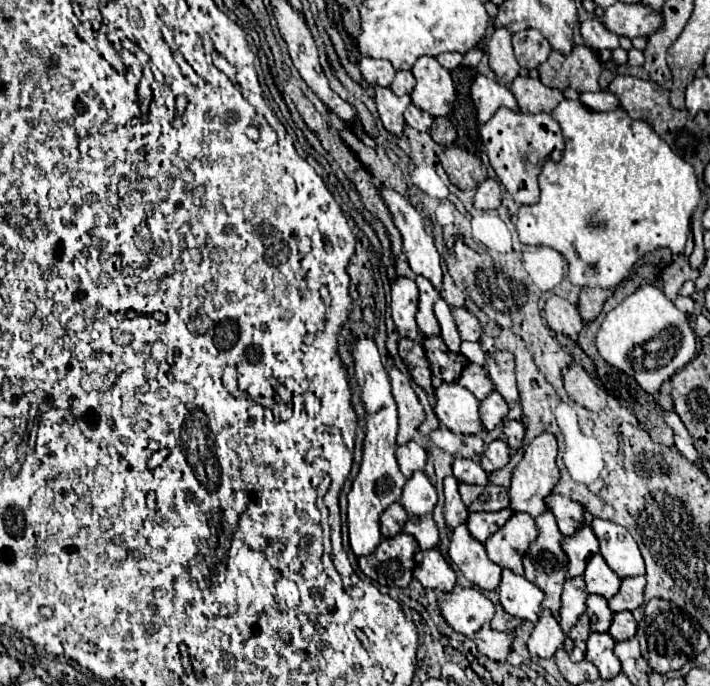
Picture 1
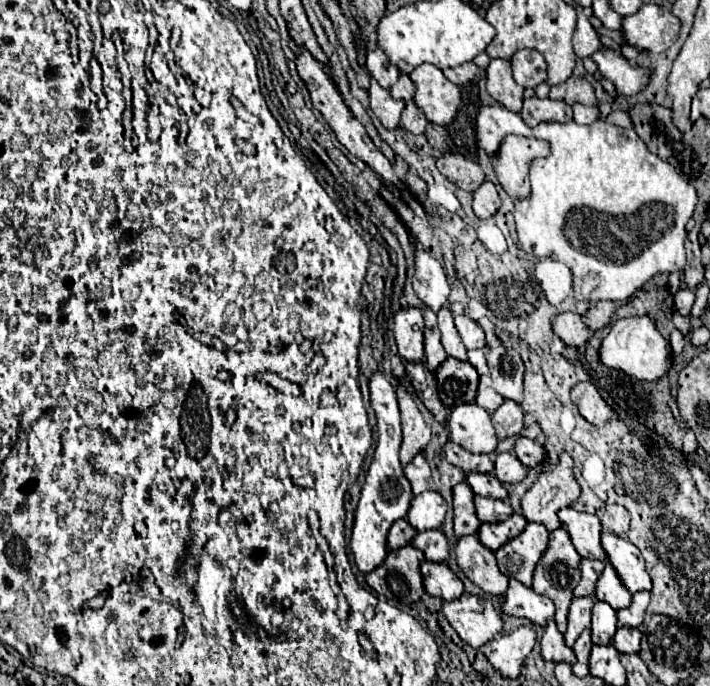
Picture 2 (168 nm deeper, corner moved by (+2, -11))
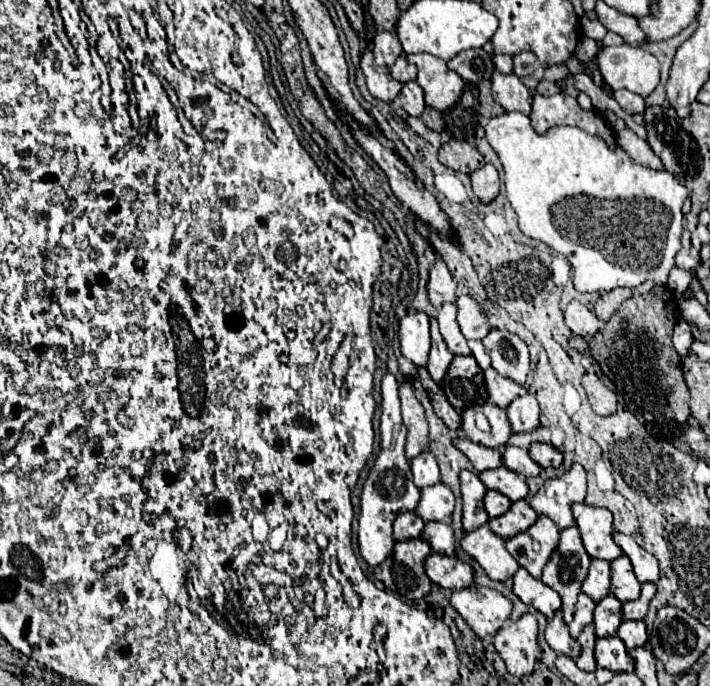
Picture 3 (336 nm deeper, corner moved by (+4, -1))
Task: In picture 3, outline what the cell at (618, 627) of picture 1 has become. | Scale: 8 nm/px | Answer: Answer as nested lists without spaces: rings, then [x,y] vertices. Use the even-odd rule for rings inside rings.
[[[622,621],[620,629],[618,629],[618,637],[626,643],[628,649],[642,647],[646,643],[646,639],[648,639],[644,621]]]

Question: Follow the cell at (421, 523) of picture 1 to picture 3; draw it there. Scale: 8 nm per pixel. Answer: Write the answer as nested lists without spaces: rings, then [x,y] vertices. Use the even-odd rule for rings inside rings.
[[[446,521],[426,523],[426,529],[422,533],[422,539],[430,543],[430,547],[432,547],[434,553],[448,555],[448,557],[454,555],[456,541],[454,541],[454,531],[452,531],[450,523],[446,523]]]

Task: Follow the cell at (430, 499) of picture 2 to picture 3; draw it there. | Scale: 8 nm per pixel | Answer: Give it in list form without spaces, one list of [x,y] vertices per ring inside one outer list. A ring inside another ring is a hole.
[[[432,485],[422,489],[422,499],[416,509],[416,513],[428,523],[428,521],[448,521],[452,517],[456,499],[454,493],[444,485]]]

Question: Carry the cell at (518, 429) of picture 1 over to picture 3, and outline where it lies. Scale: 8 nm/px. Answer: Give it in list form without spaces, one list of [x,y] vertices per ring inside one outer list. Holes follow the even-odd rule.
[[[532,443],[532,447],[530,447],[530,457],[538,463],[538,465],[542,465],[544,469],[546,467],[562,467],[562,453],[556,449],[556,447],[552,447],[552,445],[546,445],[546,443]]]

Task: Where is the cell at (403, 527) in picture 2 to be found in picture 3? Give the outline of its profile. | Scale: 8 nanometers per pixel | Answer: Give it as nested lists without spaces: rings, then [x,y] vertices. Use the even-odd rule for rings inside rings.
[[[400,513],[394,521],[394,537],[396,541],[406,541],[406,539],[416,539],[420,537],[424,529],[424,521],[416,513]]]

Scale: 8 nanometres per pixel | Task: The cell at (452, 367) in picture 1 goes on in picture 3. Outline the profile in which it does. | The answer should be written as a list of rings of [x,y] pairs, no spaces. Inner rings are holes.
[[[472,355],[454,357],[448,377],[442,383],[442,391],[456,409],[468,409],[488,401],[484,371],[478,367]]]

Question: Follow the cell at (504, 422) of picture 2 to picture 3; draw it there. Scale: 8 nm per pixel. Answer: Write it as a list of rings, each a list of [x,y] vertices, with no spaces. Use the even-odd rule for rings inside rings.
[[[530,393],[512,401],[512,405],[508,405],[508,409],[506,409],[506,415],[512,423],[514,433],[536,431],[540,427],[540,407],[538,407],[538,401],[534,399],[534,395],[530,395]]]

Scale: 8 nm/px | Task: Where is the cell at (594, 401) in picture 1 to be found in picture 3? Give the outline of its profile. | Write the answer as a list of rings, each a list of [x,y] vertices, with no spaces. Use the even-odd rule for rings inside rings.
[[[586,373],[582,377],[582,385],[588,393],[590,405],[598,415],[612,415],[616,413],[616,395],[596,377],[596,373]]]

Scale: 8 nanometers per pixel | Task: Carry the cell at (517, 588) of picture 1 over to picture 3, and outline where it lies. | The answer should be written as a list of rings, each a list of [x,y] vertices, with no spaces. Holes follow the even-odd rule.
[[[524,567],[516,571],[512,577],[514,581],[514,593],[520,597],[522,603],[536,607],[540,613],[544,613],[548,619],[554,617],[554,613],[560,609],[560,595],[544,585],[540,579],[532,577]]]

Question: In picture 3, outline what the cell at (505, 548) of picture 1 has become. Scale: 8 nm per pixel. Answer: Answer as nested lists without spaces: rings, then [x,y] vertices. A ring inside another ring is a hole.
[[[538,517],[530,529],[508,539],[506,549],[516,557],[520,567],[528,569],[532,577],[540,579],[544,565],[558,547],[558,539],[560,529],[548,521],[548,517]]]

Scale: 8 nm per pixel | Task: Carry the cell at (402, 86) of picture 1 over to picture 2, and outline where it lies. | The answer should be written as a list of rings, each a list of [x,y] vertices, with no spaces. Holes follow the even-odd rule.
[[[400,75],[400,79],[390,87],[390,93],[394,99],[402,99],[402,101],[410,101],[414,97],[414,83],[410,81],[408,75]]]

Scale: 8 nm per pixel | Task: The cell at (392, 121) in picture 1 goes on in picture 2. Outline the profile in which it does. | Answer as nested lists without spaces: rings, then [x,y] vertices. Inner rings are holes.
[[[376,79],[370,81],[368,95],[370,95],[370,109],[372,109],[374,115],[380,119],[380,123],[382,123],[388,131],[396,129],[396,127],[400,125],[400,115],[402,115],[404,103],[392,99],[390,93],[388,93],[386,89],[382,89]]]

